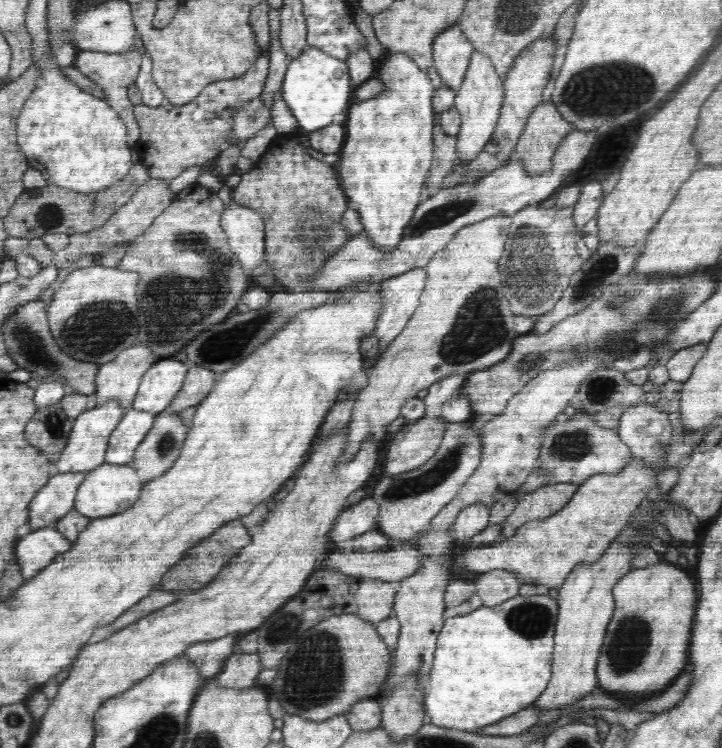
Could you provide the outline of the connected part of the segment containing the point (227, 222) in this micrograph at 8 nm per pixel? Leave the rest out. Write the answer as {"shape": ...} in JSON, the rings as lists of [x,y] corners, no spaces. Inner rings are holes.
{"shape":[[[232,201],[225,207],[221,225],[230,248],[249,275],[265,256],[263,218],[256,210],[244,208]]]}

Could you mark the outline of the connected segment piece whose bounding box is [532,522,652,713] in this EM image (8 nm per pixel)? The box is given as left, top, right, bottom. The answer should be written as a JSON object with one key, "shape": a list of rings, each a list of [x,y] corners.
{"shape":[[[638,522],[629,523],[623,532],[612,542],[594,564],[580,564],[572,569],[563,584],[554,592],[559,604],[559,614],[555,626],[553,661],[551,679],[547,689],[532,706],[544,712],[566,708],[580,697],[591,694],[597,687],[596,669],[599,661],[603,640],[610,620],[615,612],[615,600],[612,589],[627,572],[632,570],[632,554],[639,547],[648,546],[647,537],[652,536],[651,530],[640,526]]]}

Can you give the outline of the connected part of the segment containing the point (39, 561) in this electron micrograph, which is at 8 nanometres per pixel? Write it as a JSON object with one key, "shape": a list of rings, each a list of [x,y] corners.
{"shape":[[[54,526],[36,529],[26,534],[16,544],[16,558],[22,568],[22,576],[30,580],[55,561],[60,553],[67,553],[73,543],[67,540]]]}

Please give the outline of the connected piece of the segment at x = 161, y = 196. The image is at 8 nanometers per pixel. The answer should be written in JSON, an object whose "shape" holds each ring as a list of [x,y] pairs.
{"shape":[[[150,178],[146,181],[132,198],[121,206],[114,215],[111,216],[99,229],[91,230],[87,233],[76,233],[69,235],[68,246],[54,253],[51,260],[59,270],[66,270],[76,262],[81,256],[90,254],[98,255],[107,246],[131,242],[137,236],[144,234],[144,231],[166,210],[171,202],[176,198],[176,192],[170,189],[168,179]]]}

